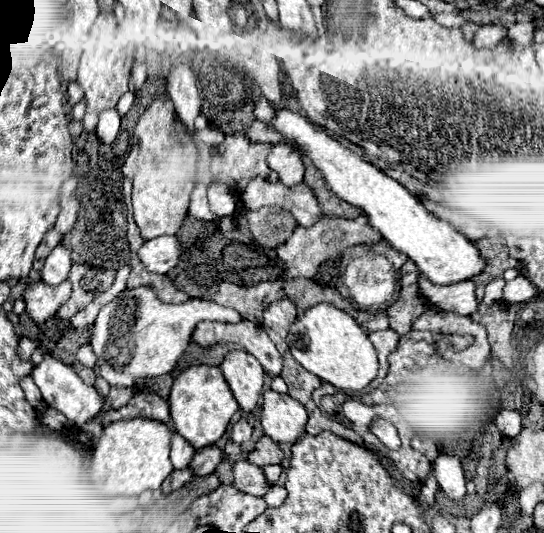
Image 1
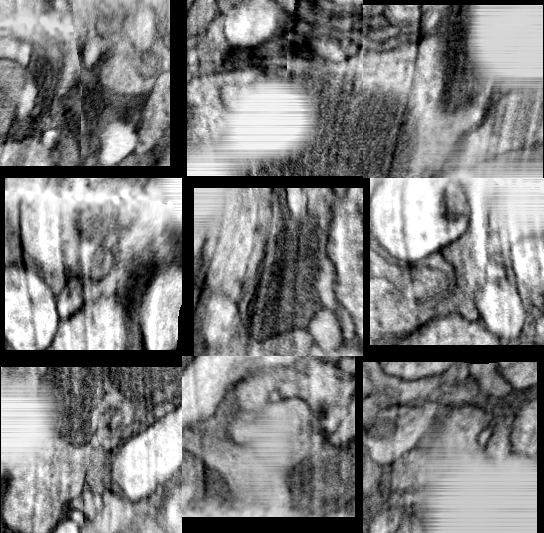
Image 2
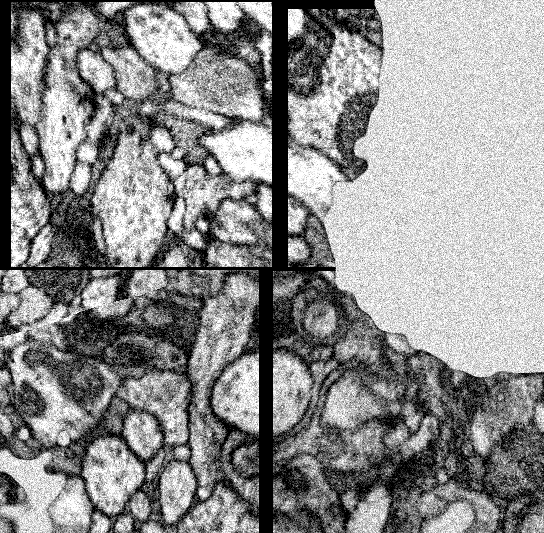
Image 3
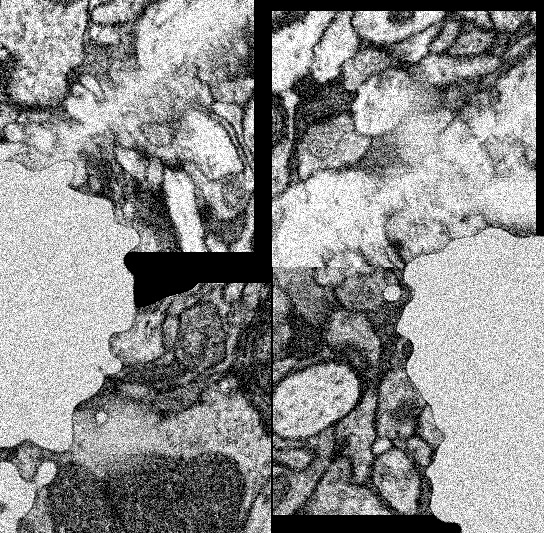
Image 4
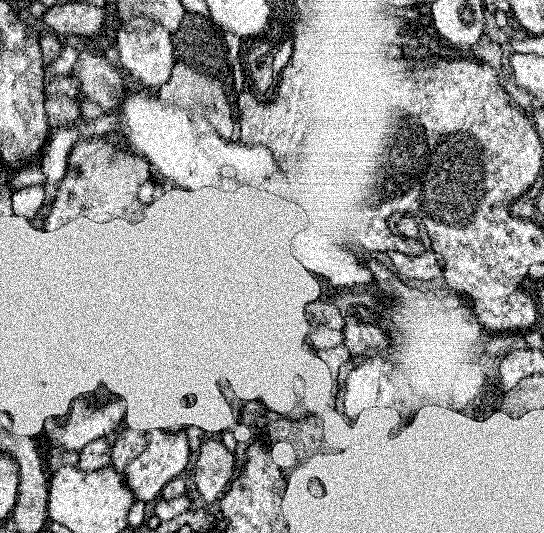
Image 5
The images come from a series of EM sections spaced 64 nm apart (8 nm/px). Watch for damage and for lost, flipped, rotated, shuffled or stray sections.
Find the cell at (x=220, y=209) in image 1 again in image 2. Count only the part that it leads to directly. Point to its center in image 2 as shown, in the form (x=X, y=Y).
(x=330, y=422)

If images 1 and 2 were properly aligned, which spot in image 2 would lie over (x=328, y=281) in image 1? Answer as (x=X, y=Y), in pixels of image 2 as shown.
(x=215, y=491)

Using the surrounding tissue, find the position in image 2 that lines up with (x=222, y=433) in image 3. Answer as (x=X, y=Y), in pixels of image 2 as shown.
(x=450, y=255)

